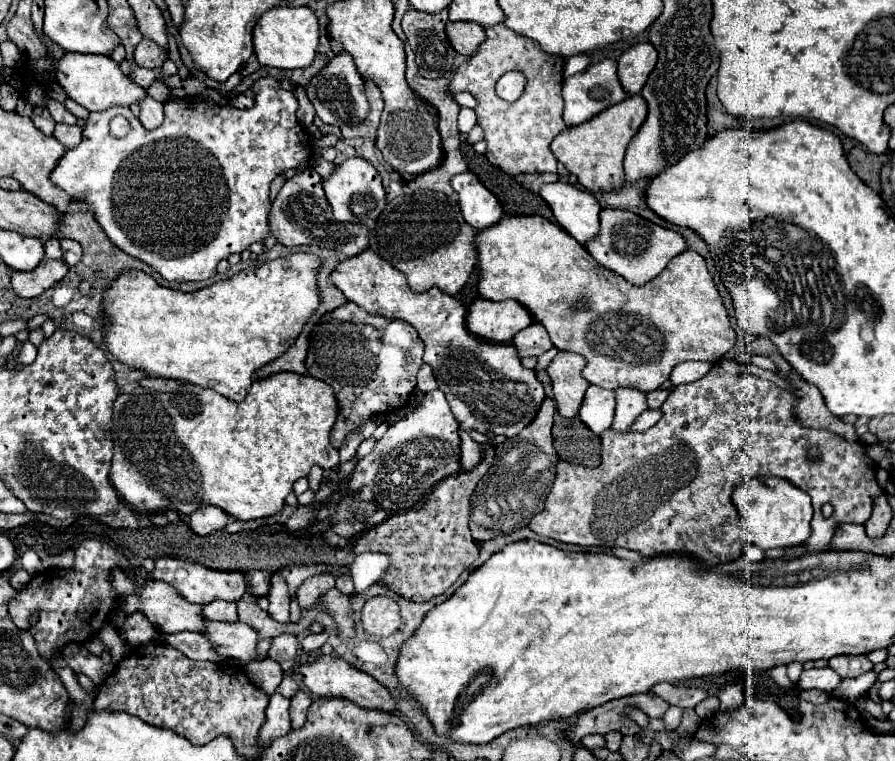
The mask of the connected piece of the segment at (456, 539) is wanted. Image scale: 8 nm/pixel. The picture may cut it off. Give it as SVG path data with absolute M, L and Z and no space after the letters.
M485 446L485 456L473 470L459 472L445 478L435 486L435 490L425 498L421 510L409 510L403 514L393 514L379 526L369 528L355 544L355 556L361 552L383 552L389 556L387 572L377 580L377 584L387 586L395 594L413 600L427 602L443 594L477 558L479 546L469 532L469 498L477 482L485 476L493 460L493 446Z

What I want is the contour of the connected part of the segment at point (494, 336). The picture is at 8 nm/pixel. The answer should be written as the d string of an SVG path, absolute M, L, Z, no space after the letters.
M479 298L469 306L467 314L467 328L477 336L495 342L511 342L521 328L527 328L533 322L533 316L529 316L517 300L491 302Z

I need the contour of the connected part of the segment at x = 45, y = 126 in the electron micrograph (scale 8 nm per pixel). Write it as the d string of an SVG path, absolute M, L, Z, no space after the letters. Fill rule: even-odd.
M35 106L35 108L33 108L33 116L31 116L31 120L33 120L33 124L35 124L43 134L53 136L55 120L51 118L51 114L49 114L47 108L43 108L43 106Z

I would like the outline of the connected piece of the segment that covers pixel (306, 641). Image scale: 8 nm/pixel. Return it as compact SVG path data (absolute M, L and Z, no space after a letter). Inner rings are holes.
M323 630L323 632L319 632L319 634L307 634L307 636L303 638L303 642L301 642L303 652L305 652L305 654L311 654L311 652L319 650L319 648L327 642L327 638L329 638L329 632L327 632L327 630Z

